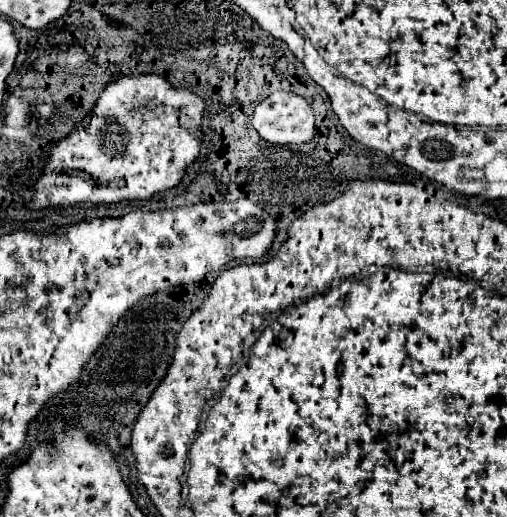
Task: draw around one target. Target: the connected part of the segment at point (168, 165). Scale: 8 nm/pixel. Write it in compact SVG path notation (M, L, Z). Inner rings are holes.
M159 74L117 78L103 88L95 106L85 114L85 118L75 122L73 130L49 148L43 174L37 180L35 194L29 202L31 210L43 210L47 206L71 206L79 202L101 206L121 200L147 200L155 192L177 186L185 170L195 164L203 142L201 122L207 108L205 100L185 88L171 86Z

